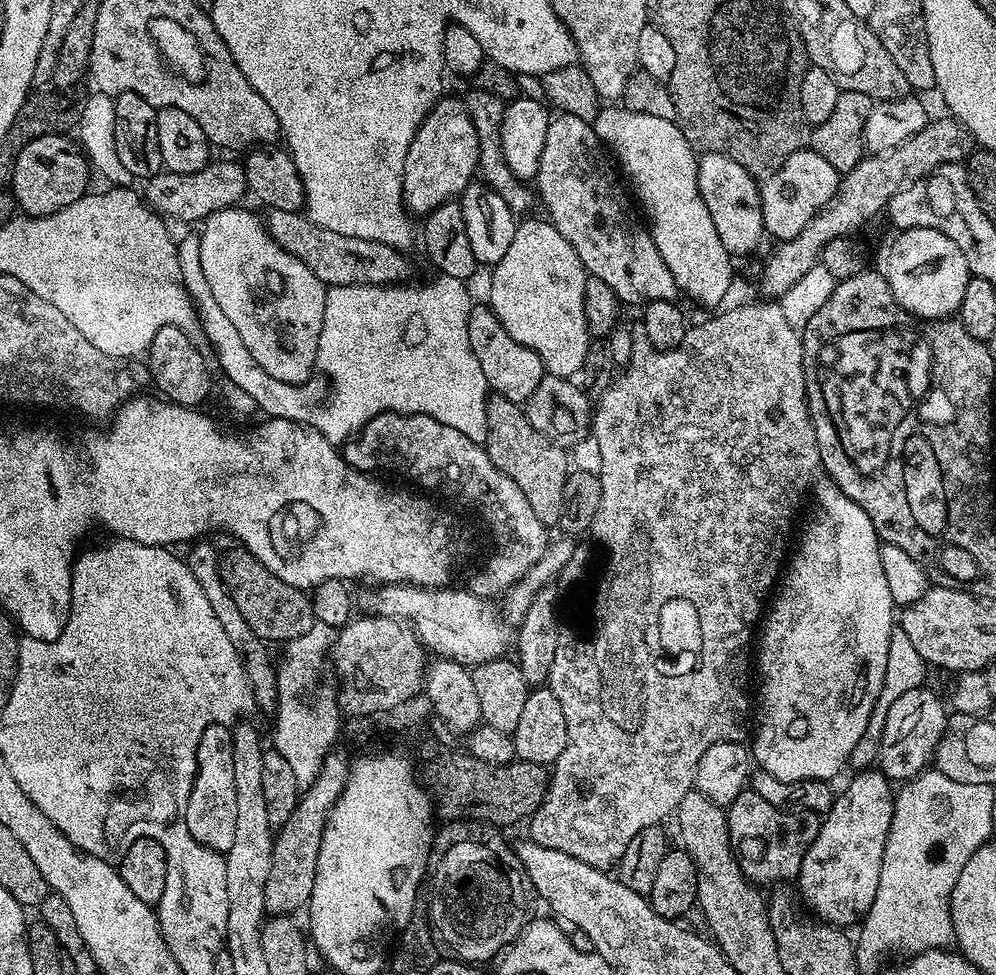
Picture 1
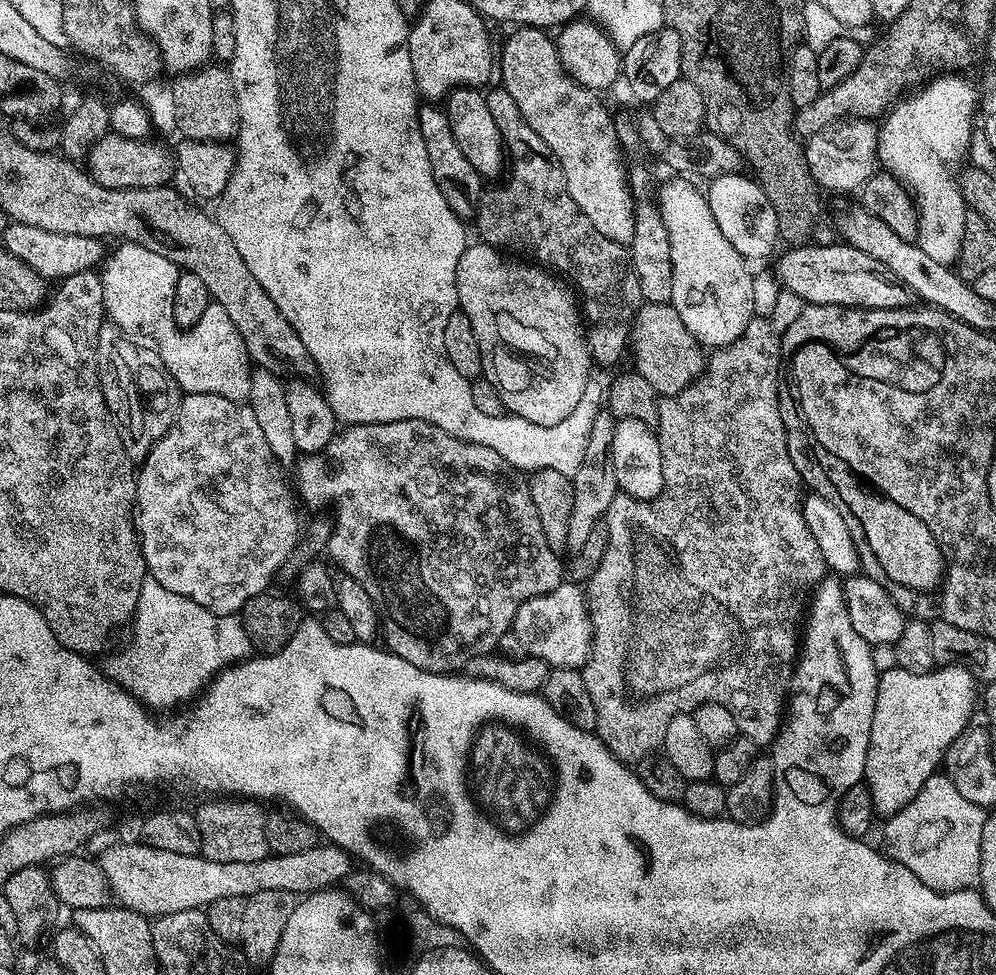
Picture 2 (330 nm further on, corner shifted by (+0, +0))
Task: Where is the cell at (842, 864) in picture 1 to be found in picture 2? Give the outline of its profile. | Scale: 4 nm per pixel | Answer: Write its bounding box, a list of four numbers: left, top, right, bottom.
[864,666,978,817]

